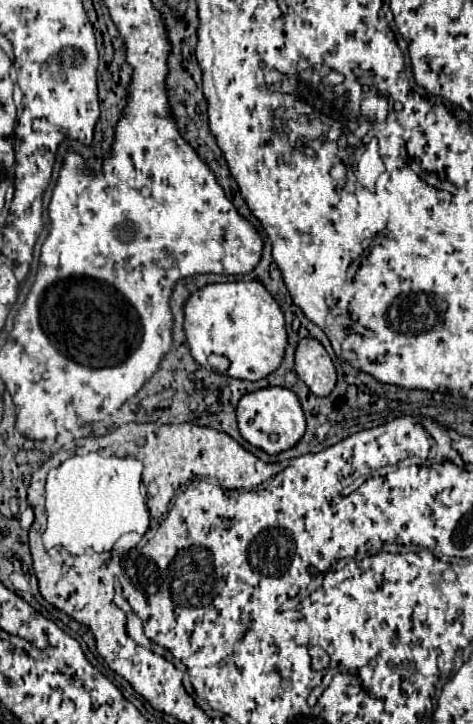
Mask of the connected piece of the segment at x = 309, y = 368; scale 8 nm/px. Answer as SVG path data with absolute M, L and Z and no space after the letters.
M306 337L298 341L294 369L298 377L312 389L312 393L320 397L328 395L336 385L336 369L318 339Z

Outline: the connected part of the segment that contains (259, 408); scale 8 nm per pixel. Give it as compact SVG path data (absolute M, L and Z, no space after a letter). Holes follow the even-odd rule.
M278 385L246 393L236 407L236 417L238 417L238 427L240 427L242 437L246 441L250 441L254 447L260 447L270 455L276 455L280 451L294 447L306 431L302 405L300 405L296 393L286 389L286 387L278 387ZM270 433L276 433L280 439L276 443L272 443L268 439Z

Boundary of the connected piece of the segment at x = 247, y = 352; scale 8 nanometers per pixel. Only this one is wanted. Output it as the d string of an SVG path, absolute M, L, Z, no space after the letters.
M260 281L212 283L194 291L184 303L184 333L190 355L208 367L208 355L224 355L230 361L226 375L258 381L276 371L286 349L284 315Z

